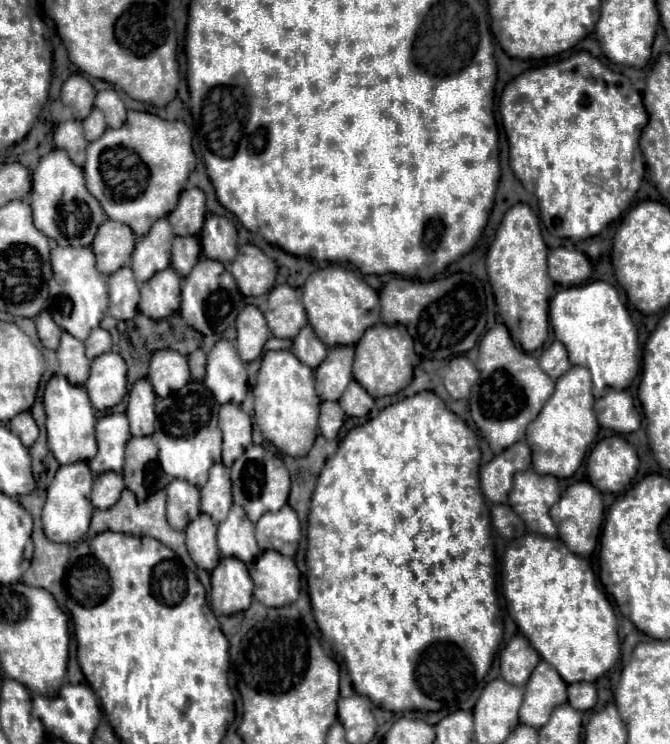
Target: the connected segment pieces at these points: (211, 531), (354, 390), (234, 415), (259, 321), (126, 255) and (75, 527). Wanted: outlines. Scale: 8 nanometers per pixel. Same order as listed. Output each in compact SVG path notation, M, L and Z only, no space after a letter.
M199 514L185 528L187 550L193 562L197 564L197 568L207 570L207 572L211 572L215 564L219 564L219 558L221 558L215 534L217 534L217 524L207 514Z
M351 380L347 392L339 400L339 406L343 408L347 417L363 418L375 408L375 400L367 396L367 392L355 380Z
M223 404L219 408L219 428L223 432L223 464L231 466L251 446L251 418L239 404Z
M245 306L237 316L237 352L243 362L257 360L263 352L263 344L269 338L265 316L255 306Z
M107 220L99 226L99 232L91 244L97 258L97 268L103 274L117 272L123 264L131 262L131 252L135 248L135 234L127 224Z
M79 462L79 464L67 464L67 466L59 466L51 486L47 488L47 500L43 506L43 530L45 536L53 542L79 542L91 522L91 514L93 514L93 504L89 500L91 496L91 484L93 484L93 472L89 470L87 462Z

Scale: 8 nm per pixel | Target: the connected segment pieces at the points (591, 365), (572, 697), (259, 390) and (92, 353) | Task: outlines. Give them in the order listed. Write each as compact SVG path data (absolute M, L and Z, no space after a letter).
M595 280L583 286L565 288L553 296L549 318L555 338L569 350L571 364L591 370L595 398L605 394L609 388L625 390L635 380L641 367L637 328L615 286Z
M591 682L569 684L569 704L581 712L594 708L597 702L597 690Z
M277 350L263 356L257 384L253 388L255 396L255 422L263 436L283 454L299 458L305 456L317 438L317 418L319 418L319 396L315 392L315 376L309 366L299 362L293 352Z
M95 328L95 330L89 334L89 338L85 340L87 358L93 360L95 356L99 356L99 354L103 354L103 352L109 352L111 346L113 346L113 342L111 342L109 332L103 330L103 328Z

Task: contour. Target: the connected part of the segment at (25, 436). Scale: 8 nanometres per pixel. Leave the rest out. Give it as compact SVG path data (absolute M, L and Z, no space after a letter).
M21 412L19 416L15 416L11 422L9 422L9 428L13 434L17 434L21 438L21 442L29 448L37 436L39 436L39 428L33 420L33 416L29 412Z

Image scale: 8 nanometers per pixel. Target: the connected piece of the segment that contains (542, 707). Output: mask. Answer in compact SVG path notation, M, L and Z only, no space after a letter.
M541 660L525 686L525 698L519 710L519 720L523 724L531 724L533 728L541 728L543 724L547 724L553 708L565 702L567 702L565 680L559 676L559 672L555 672L551 664Z

